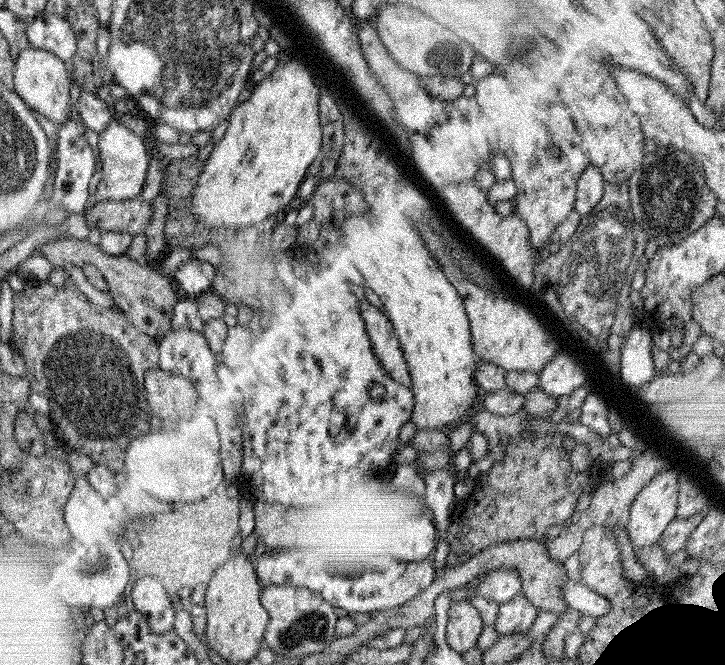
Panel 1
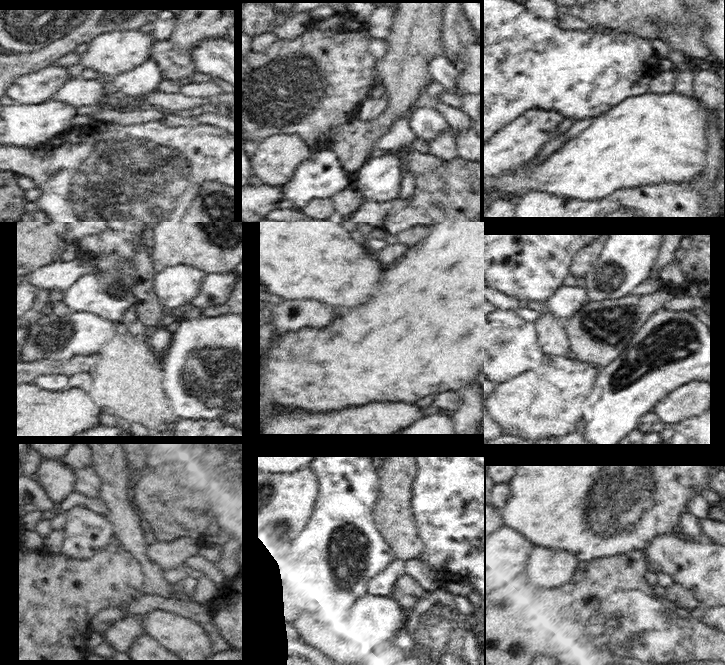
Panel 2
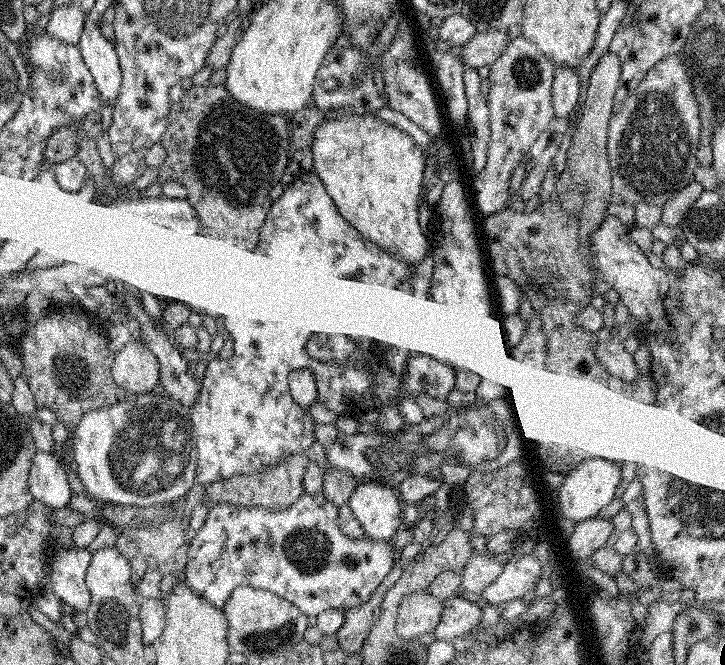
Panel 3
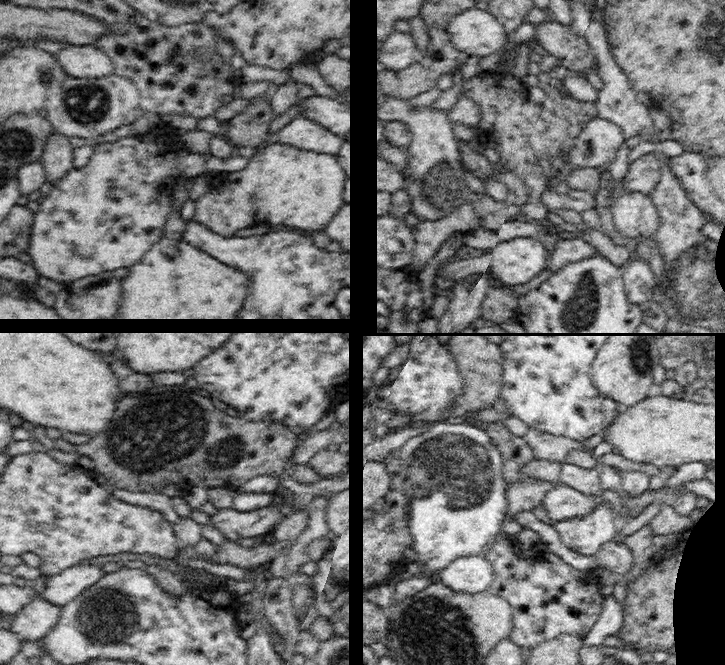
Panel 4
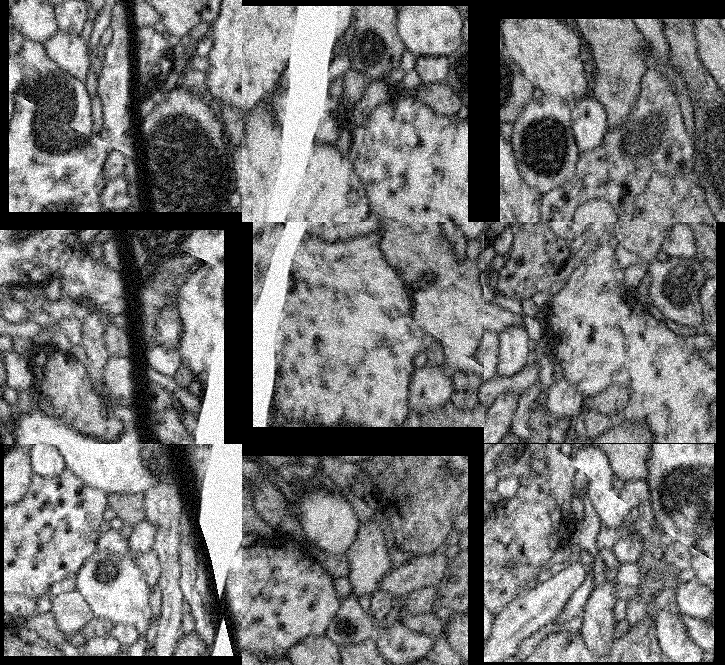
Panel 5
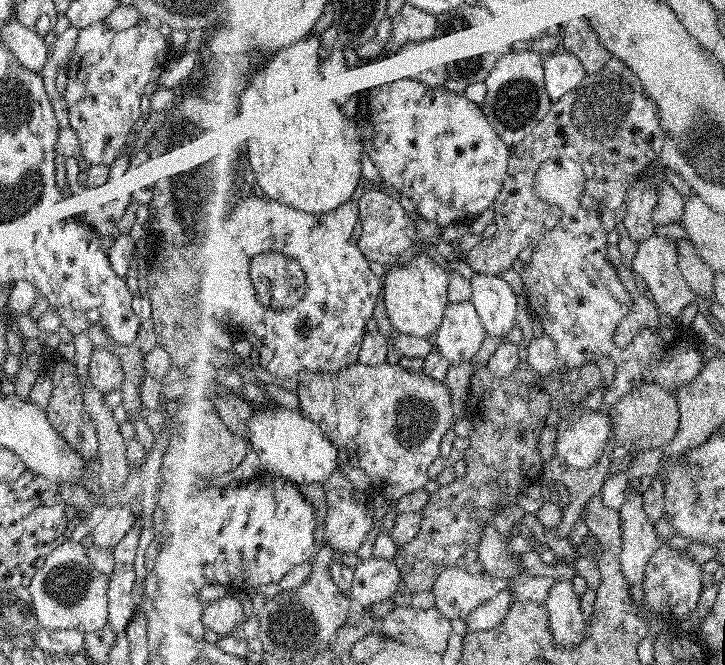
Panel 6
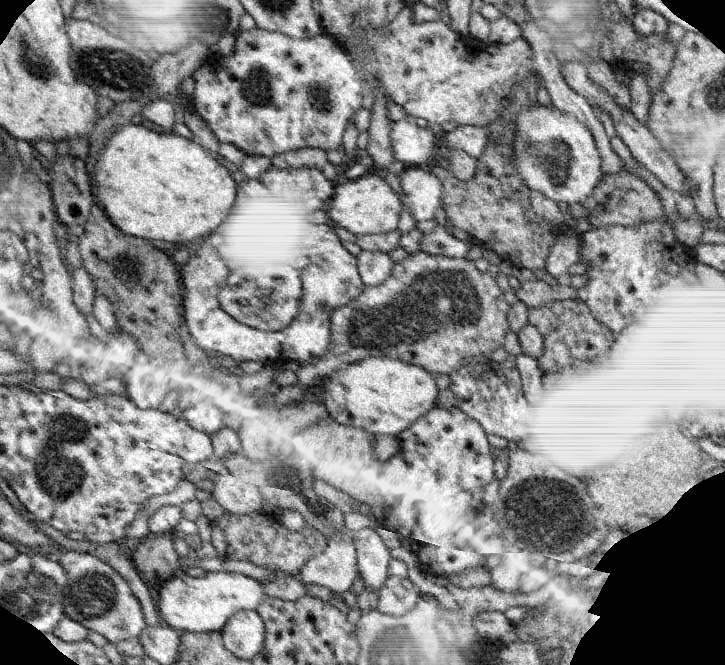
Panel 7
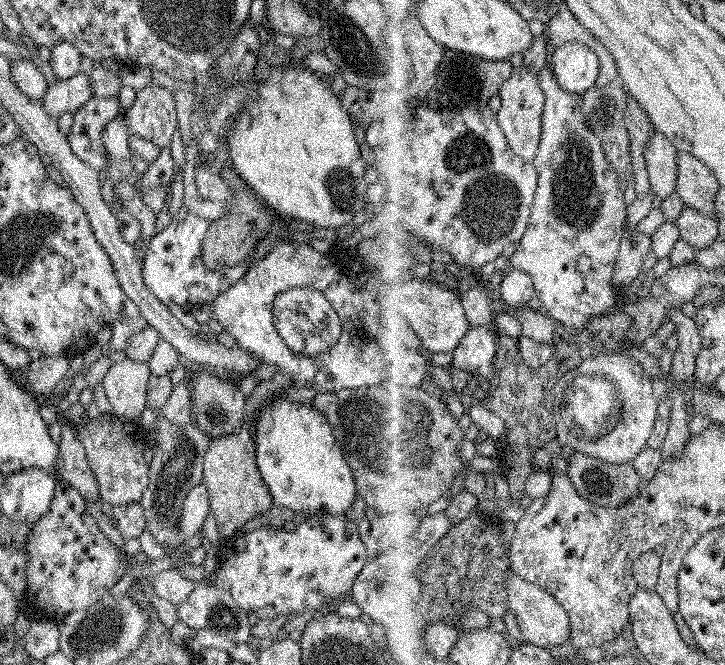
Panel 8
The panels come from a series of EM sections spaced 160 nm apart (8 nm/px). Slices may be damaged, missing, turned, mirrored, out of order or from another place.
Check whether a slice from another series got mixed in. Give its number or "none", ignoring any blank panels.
none

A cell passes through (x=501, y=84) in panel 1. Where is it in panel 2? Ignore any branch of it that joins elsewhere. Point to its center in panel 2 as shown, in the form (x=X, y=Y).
(x=568, y=300)

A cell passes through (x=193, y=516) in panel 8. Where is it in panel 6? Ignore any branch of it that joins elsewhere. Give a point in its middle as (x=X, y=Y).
(x=118, y=520)

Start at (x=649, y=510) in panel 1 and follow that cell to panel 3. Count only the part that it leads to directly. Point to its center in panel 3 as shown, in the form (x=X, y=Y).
(x=588, y=489)

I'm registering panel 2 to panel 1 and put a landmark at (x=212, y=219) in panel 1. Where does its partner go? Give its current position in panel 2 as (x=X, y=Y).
(x=440, y=209)

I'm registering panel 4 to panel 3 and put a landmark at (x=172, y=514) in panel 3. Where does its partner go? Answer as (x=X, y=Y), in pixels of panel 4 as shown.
(x=516, y=449)

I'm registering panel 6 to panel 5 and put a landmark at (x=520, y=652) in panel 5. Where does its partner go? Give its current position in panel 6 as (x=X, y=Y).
(x=492, y=609)

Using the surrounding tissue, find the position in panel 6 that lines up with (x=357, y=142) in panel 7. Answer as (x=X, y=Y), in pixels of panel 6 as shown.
(x=453, y=247)

